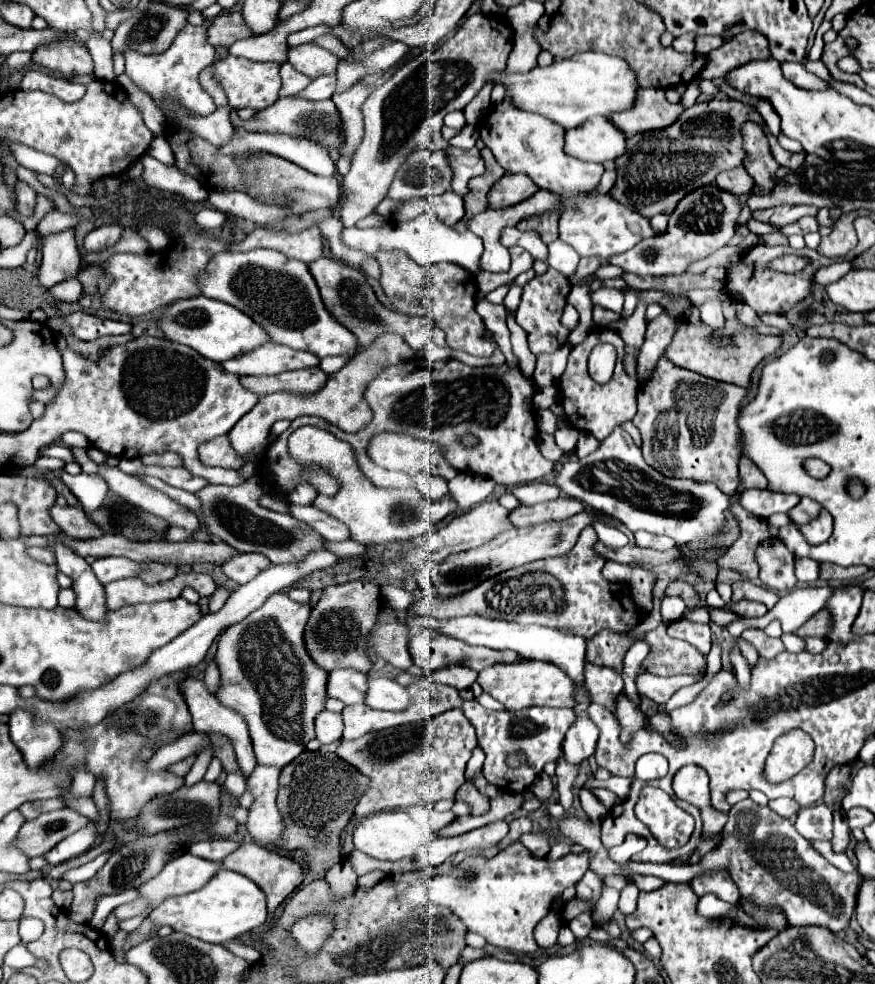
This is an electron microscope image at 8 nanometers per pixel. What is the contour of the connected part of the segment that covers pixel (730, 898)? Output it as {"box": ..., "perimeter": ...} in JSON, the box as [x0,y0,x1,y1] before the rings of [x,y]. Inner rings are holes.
{"box":[691,870,739,904],"perimeter":[[[727,870],[699,874],[699,878],[693,878],[693,880],[691,880],[691,886],[693,886],[693,890],[695,890],[699,896],[717,894],[721,900],[725,900],[725,902],[729,902],[729,904],[737,904],[737,902],[739,902],[737,884],[731,882],[731,878],[727,876]]]}

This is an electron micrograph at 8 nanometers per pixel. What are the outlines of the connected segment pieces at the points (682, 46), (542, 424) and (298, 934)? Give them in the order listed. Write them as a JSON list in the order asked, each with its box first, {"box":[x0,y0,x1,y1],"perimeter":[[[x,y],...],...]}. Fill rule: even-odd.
[{"box":[673,34,695,54],"perimeter":[[[685,34],[685,36],[679,36],[675,38],[673,42],[673,48],[677,52],[683,52],[683,54],[691,54],[695,50],[695,44],[693,44],[693,34]]]},{"box":[539,410,557,434],"perimeter":[[[539,410],[539,430],[553,434],[557,430],[557,416],[551,410]]]},{"box":[291,914,333,954],"perimeter":[[[311,914],[303,920],[299,920],[291,928],[291,932],[293,932],[293,938],[299,942],[299,946],[307,954],[315,954],[321,948],[321,944],[325,942],[325,938],[331,934],[331,928],[333,928],[333,922],[329,916]]]}]

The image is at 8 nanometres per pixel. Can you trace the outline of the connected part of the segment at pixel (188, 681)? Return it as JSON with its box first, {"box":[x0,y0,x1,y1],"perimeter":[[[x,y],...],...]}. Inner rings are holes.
{"box":[177,676,257,780],"perimeter":[[[185,676],[183,680],[177,682],[177,688],[185,696],[185,702],[189,706],[189,712],[191,712],[191,718],[193,718],[193,730],[203,732],[203,734],[207,734],[207,732],[221,732],[221,734],[229,736],[233,740],[233,746],[235,746],[235,752],[237,752],[239,768],[241,768],[243,776],[249,780],[251,772],[257,766],[257,760],[255,760],[255,752],[253,752],[253,744],[251,744],[251,734],[249,734],[247,722],[243,722],[243,716],[239,716],[235,710],[219,704],[219,700],[207,690],[203,680],[197,680],[193,676]]]}

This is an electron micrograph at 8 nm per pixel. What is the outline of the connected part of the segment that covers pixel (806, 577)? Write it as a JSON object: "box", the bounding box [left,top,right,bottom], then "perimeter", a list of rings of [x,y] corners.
{"box":[795,558,819,582],"perimeter":[[[795,558],[795,576],[799,582],[815,582],[819,578],[819,564],[809,558]]]}

